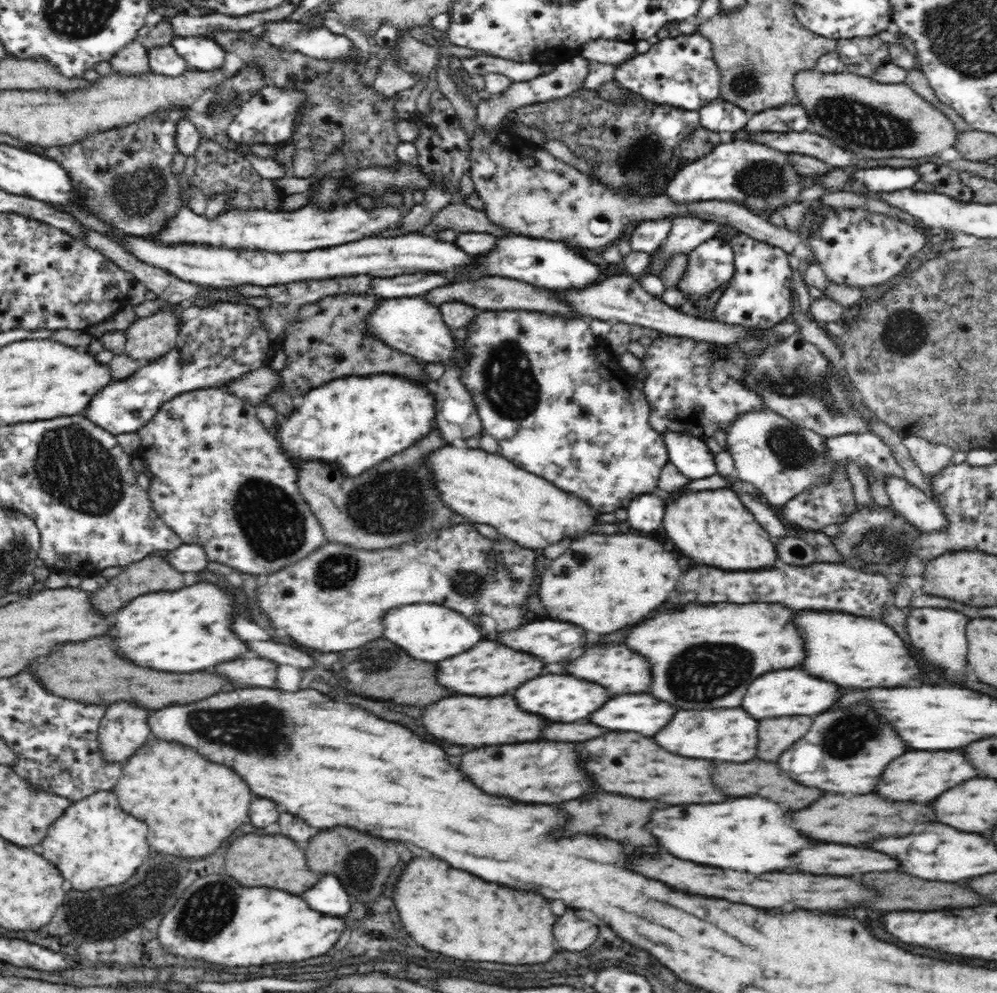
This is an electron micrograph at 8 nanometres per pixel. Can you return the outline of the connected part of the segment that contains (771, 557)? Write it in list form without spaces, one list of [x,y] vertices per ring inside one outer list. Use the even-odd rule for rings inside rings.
[[[732,488],[694,491],[684,489],[665,503],[662,528],[668,538],[694,560],[724,570],[754,570],[772,566],[776,560],[770,536],[756,524]]]

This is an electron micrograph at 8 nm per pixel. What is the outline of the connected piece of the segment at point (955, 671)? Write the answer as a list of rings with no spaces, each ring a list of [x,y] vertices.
[[[922,607],[912,610],[907,623],[910,635],[914,639],[912,644],[924,656],[924,660],[942,668],[944,674],[950,678],[952,676],[962,678],[964,664],[966,664],[966,652],[968,652],[968,642],[966,642],[968,620],[970,617],[954,609]]]

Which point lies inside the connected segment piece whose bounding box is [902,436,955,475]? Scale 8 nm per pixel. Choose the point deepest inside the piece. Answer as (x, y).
(931, 458)

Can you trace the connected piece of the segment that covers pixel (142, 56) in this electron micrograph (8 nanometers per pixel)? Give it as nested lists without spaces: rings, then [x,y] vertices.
[[[136,38],[109,60],[114,72],[142,75],[151,70],[147,48]]]

